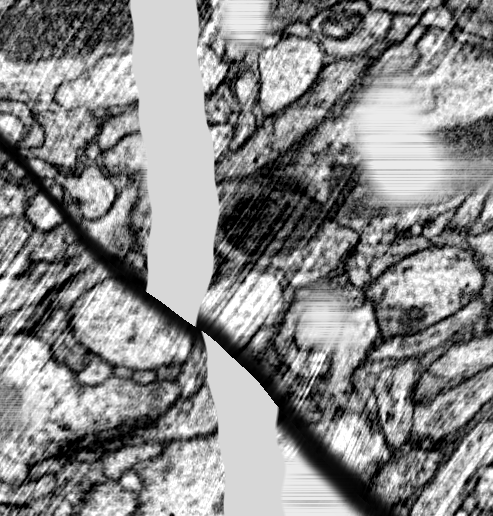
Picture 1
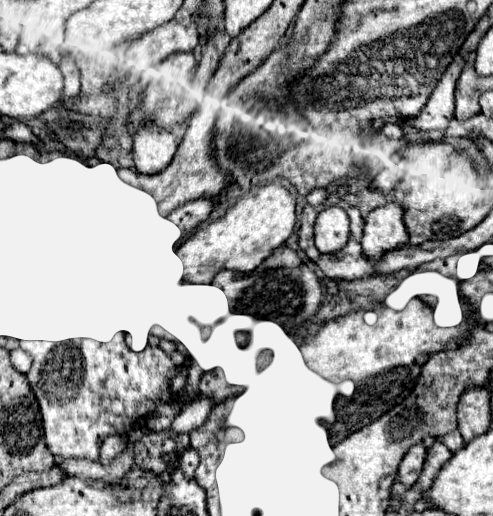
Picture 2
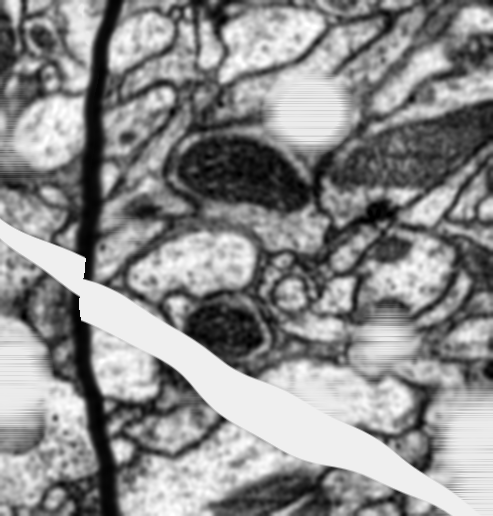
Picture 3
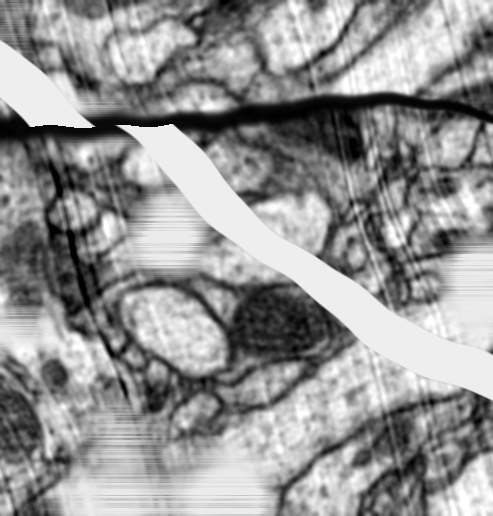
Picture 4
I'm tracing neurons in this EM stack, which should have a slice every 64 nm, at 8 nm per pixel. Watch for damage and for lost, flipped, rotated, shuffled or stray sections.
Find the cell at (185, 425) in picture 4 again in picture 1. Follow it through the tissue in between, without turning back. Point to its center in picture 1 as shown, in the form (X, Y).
(120, 461)

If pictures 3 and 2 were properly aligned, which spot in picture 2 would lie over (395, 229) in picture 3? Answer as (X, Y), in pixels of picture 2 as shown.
(406, 138)

